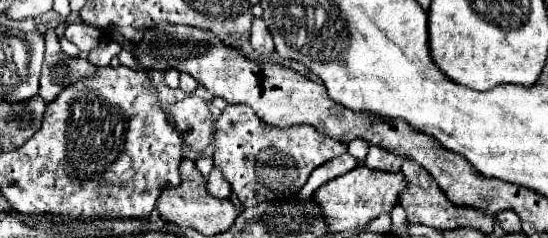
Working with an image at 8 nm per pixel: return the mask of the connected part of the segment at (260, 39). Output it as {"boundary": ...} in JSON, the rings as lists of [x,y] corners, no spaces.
{"boundary":[[[261,17],[253,19],[253,27],[251,27],[251,45],[255,49],[255,53],[263,59],[267,59],[275,47],[273,47],[273,37],[265,25],[265,21]]]}

